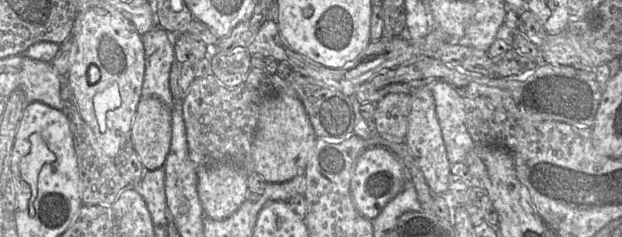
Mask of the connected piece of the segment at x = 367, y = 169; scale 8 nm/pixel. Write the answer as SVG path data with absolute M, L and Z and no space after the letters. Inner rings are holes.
M383 147L366 149L357 159L352 173L350 189L357 211L374 220L385 205L398 195L406 181L406 173L400 159Z

